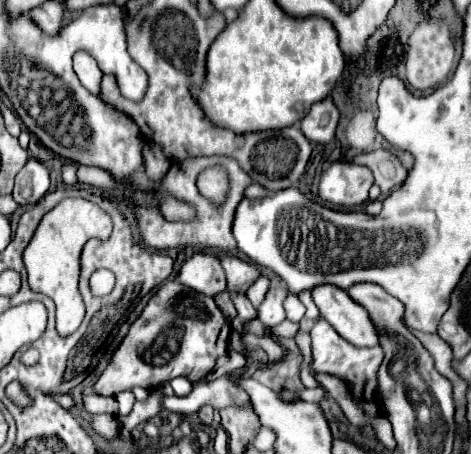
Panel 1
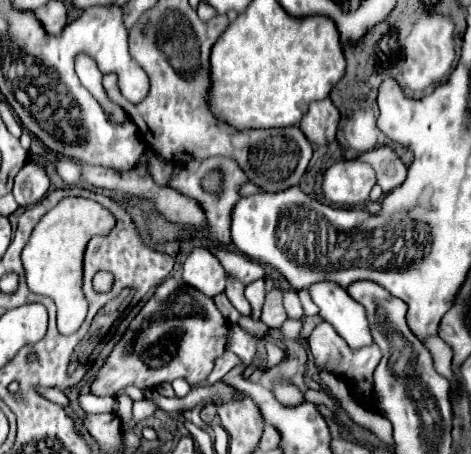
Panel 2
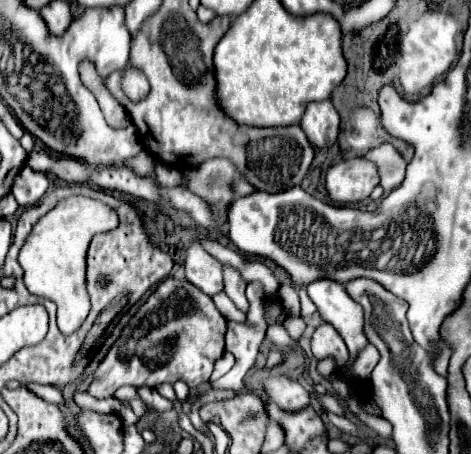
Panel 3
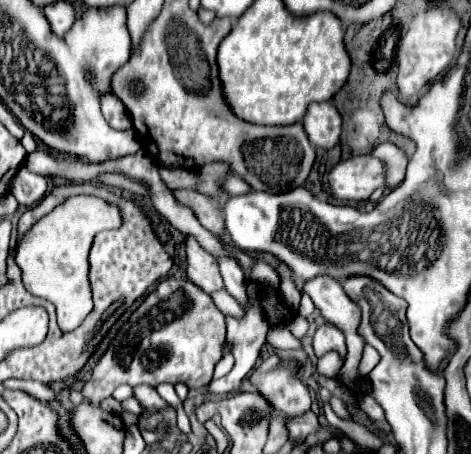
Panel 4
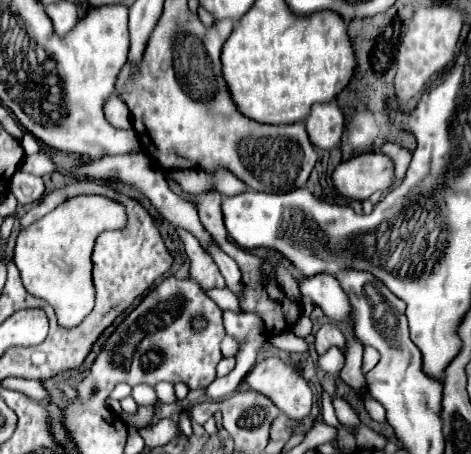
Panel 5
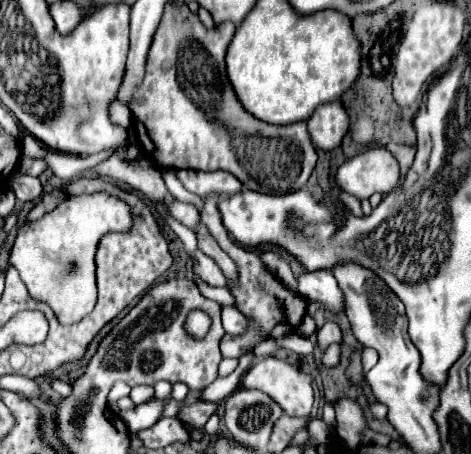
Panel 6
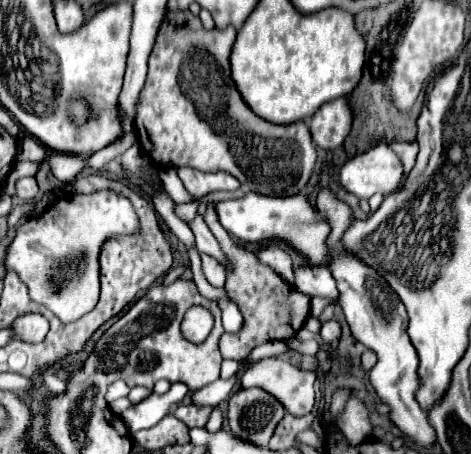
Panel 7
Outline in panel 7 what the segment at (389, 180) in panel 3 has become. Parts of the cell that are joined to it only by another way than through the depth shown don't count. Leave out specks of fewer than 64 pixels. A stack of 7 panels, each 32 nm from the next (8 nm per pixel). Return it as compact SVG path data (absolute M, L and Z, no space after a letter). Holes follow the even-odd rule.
M394 142L390 144L392 150L400 156L406 174L412 170L412 166L416 164L416 156L418 156L418 144L416 142Z

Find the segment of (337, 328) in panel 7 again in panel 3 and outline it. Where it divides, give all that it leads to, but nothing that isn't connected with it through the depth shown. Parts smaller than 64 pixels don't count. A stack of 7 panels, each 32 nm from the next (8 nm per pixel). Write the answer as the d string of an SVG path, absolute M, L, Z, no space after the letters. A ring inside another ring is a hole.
M326 322L318 326L312 336L312 354L318 360L334 356L340 368L344 368L344 362L348 362L348 349L343 338L332 324Z

